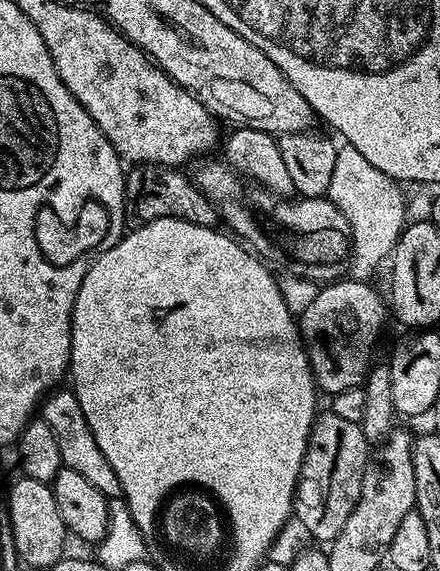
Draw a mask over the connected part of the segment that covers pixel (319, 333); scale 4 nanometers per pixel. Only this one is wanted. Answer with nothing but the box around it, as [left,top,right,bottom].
[298,280,390,396]

